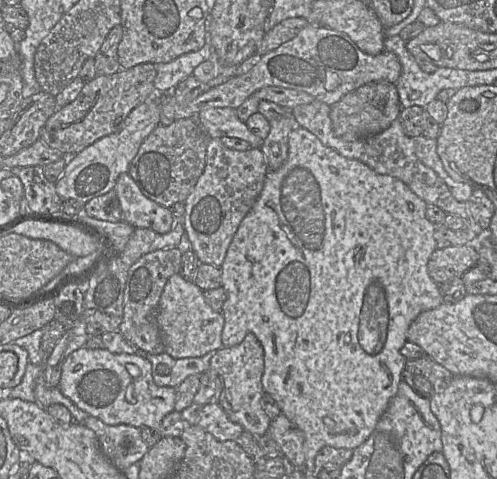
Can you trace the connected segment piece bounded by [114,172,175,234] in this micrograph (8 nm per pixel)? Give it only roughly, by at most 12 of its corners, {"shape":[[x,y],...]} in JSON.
{"shape":[[128,172],[114,190],[123,221],[158,234],[172,230],[170,209],[147,198]]}

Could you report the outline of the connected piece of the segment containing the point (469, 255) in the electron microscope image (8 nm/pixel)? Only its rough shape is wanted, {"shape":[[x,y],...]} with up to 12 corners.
{"shape":[[476,244],[437,248],[427,263],[441,284],[479,260]]}

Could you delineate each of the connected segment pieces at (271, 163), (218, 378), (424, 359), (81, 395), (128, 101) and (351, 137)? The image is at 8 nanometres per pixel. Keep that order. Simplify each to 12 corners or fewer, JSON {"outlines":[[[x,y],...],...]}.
{"outlines":[[[294,118],[271,120],[260,147],[269,171],[288,158]],[[253,333],[212,356],[215,402],[260,438],[263,347]],[[424,354],[407,359],[402,379],[430,399],[453,374]],[[81,347],[60,391],[108,425],[157,429],[176,388],[146,354]],[[152,63],[97,75],[40,139],[76,155],[155,91]],[[395,83],[365,84],[330,106],[335,135],[355,141],[400,117]]]}

